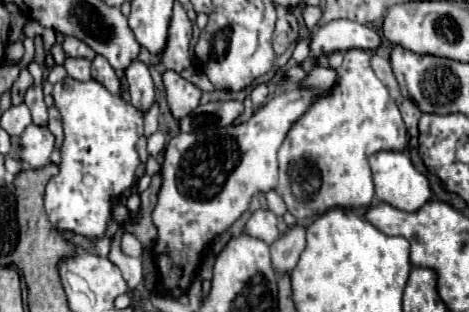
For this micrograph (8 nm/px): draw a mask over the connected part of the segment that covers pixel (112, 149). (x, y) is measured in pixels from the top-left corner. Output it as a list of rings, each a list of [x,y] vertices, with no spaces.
[[[65,77],[63,81],[53,85],[53,99],[55,107],[61,113],[63,119],[63,131],[65,141],[61,145],[61,165],[59,173],[47,183],[45,191],[45,211],[49,215],[49,221],[59,231],[71,231],[75,235],[81,235],[85,239],[101,239],[105,237],[109,217],[113,207],[117,205],[121,193],[129,189],[135,181],[135,169],[139,165],[137,155],[137,141],[143,135],[143,119],[145,113],[137,107],[133,107],[129,101],[125,101],[121,95],[111,95],[99,81],[75,81],[73,77]]]

